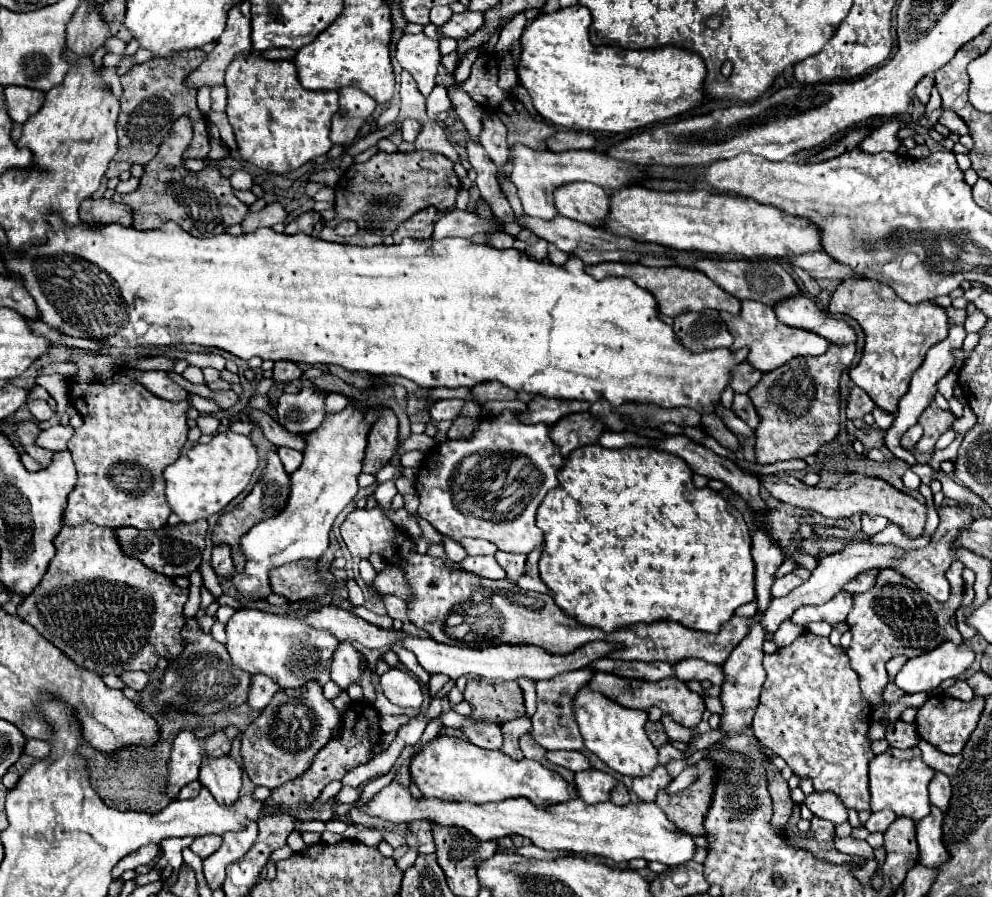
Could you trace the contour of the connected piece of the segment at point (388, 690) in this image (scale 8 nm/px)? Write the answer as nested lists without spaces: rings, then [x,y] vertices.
[[[388,669],[382,677],[380,677],[384,695],[398,707],[412,707],[412,709],[420,709],[424,703],[424,695],[422,695],[422,687],[418,685],[418,681],[414,677],[410,677],[410,673],[402,671],[402,669]]]

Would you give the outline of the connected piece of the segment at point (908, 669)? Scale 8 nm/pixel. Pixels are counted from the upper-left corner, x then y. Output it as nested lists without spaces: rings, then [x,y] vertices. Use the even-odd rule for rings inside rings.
[[[946,641],[944,645],[908,659],[900,673],[896,675],[894,683],[904,691],[904,693],[920,693],[920,691],[932,691],[938,687],[942,681],[958,677],[964,673],[974,661],[974,651],[966,645],[952,645]]]

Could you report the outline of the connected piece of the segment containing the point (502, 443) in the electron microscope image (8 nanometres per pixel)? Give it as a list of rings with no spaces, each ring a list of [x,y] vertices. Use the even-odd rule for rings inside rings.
[[[504,411],[498,417],[486,417],[472,439],[446,441],[430,449],[420,465],[416,477],[416,491],[420,497],[418,513],[432,523],[442,535],[460,541],[462,537],[478,537],[494,543],[500,551],[524,553],[544,545],[544,535],[536,527],[536,509],[550,489],[558,485],[556,471],[564,459],[548,437],[548,425],[524,425],[516,421],[516,413]],[[468,457],[476,457],[474,467],[468,467]]]

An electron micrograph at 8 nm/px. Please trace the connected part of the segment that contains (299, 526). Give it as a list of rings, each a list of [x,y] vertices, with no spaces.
[[[344,409],[326,417],[320,429],[306,435],[308,445],[304,449],[304,463],[292,473],[292,489],[284,509],[254,525],[240,539],[240,551],[246,557],[246,563],[244,571],[232,575],[232,583],[244,599],[262,601],[272,595],[270,571],[274,567],[302,559],[316,561],[326,553],[334,519],[358,493],[356,477],[362,471],[362,457],[370,429],[370,425],[362,423],[362,417],[362,411]]]

